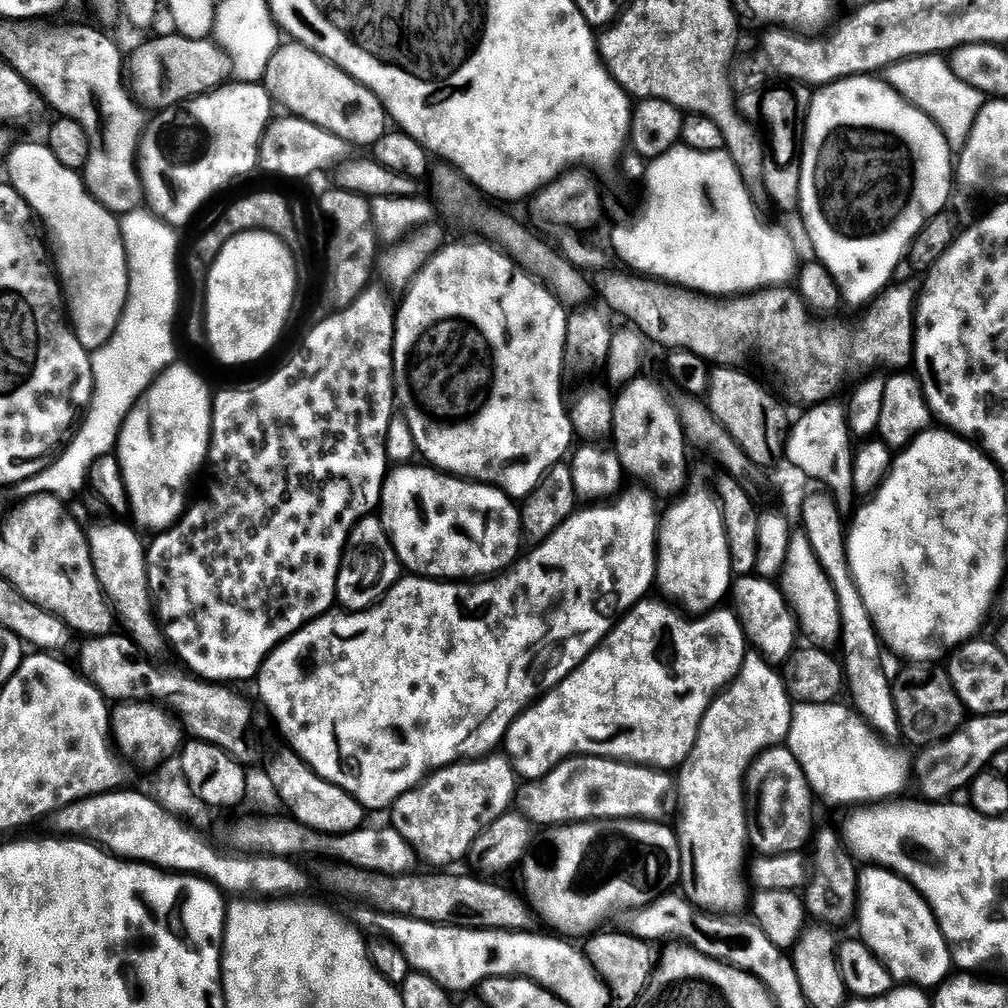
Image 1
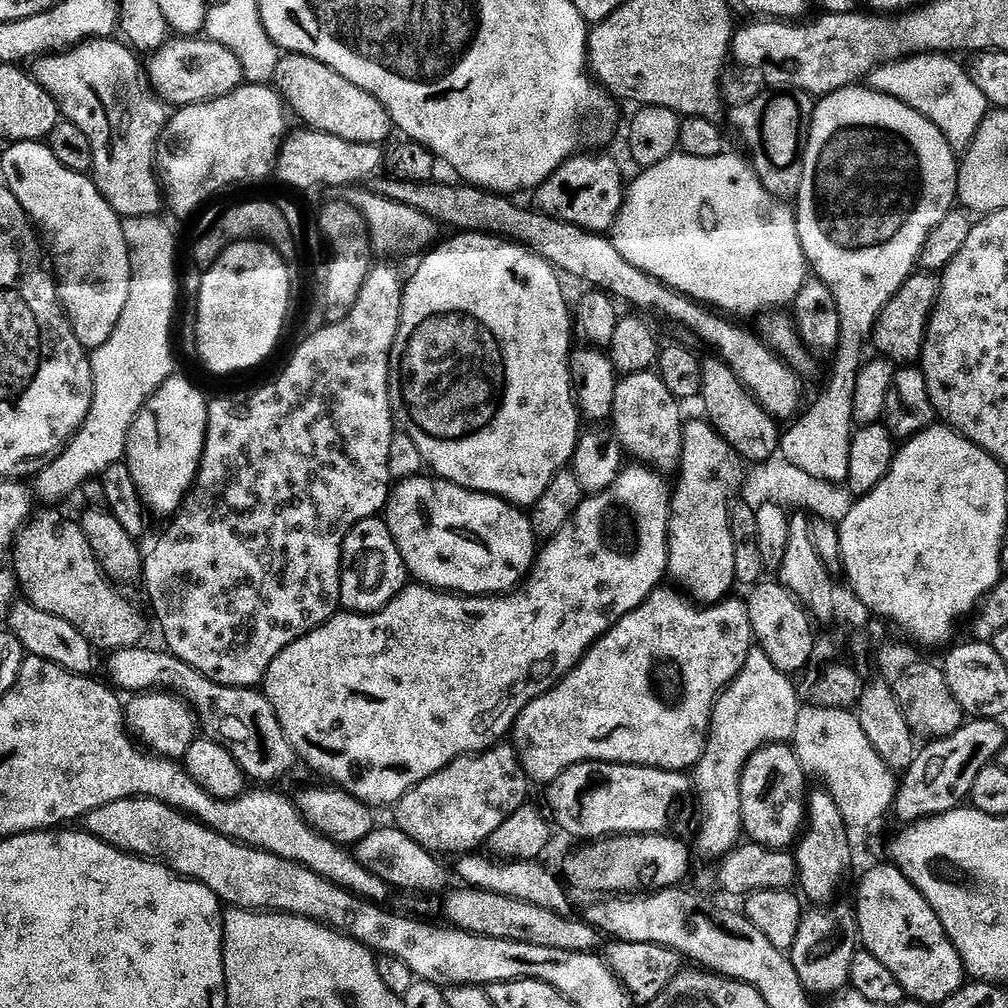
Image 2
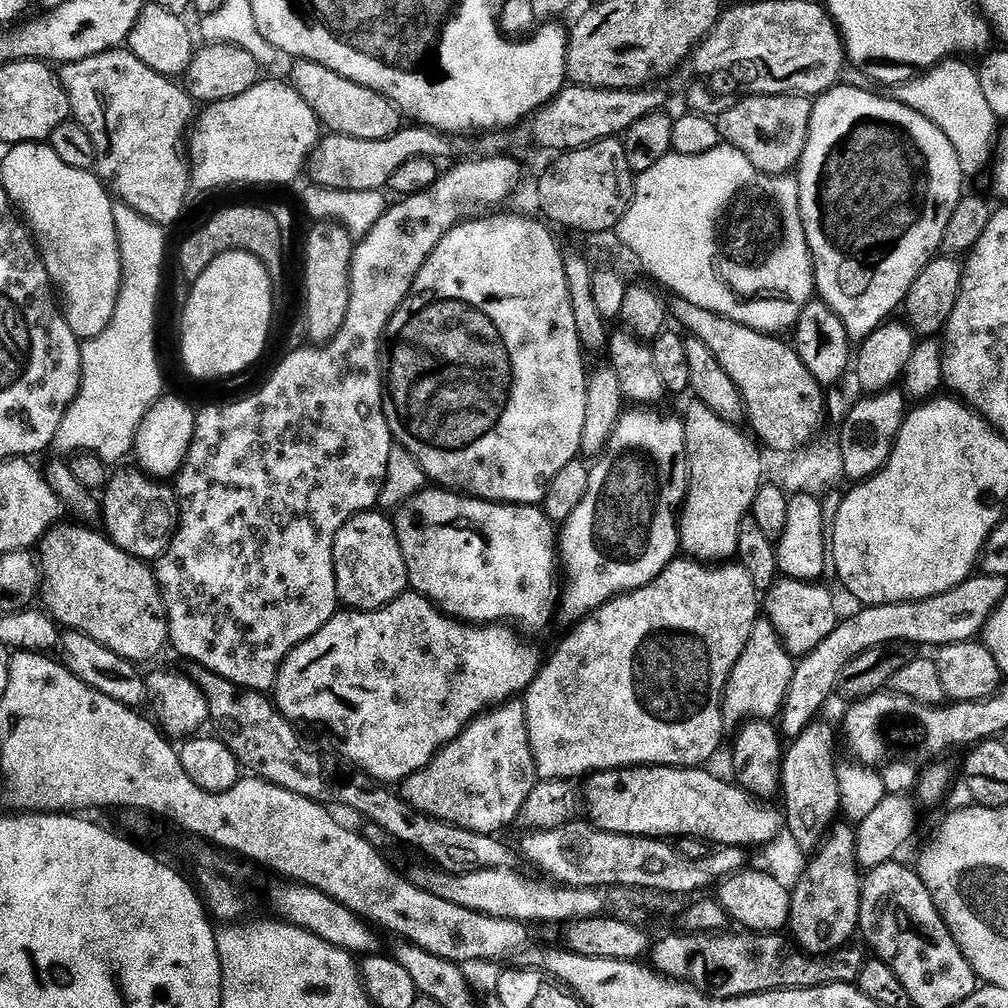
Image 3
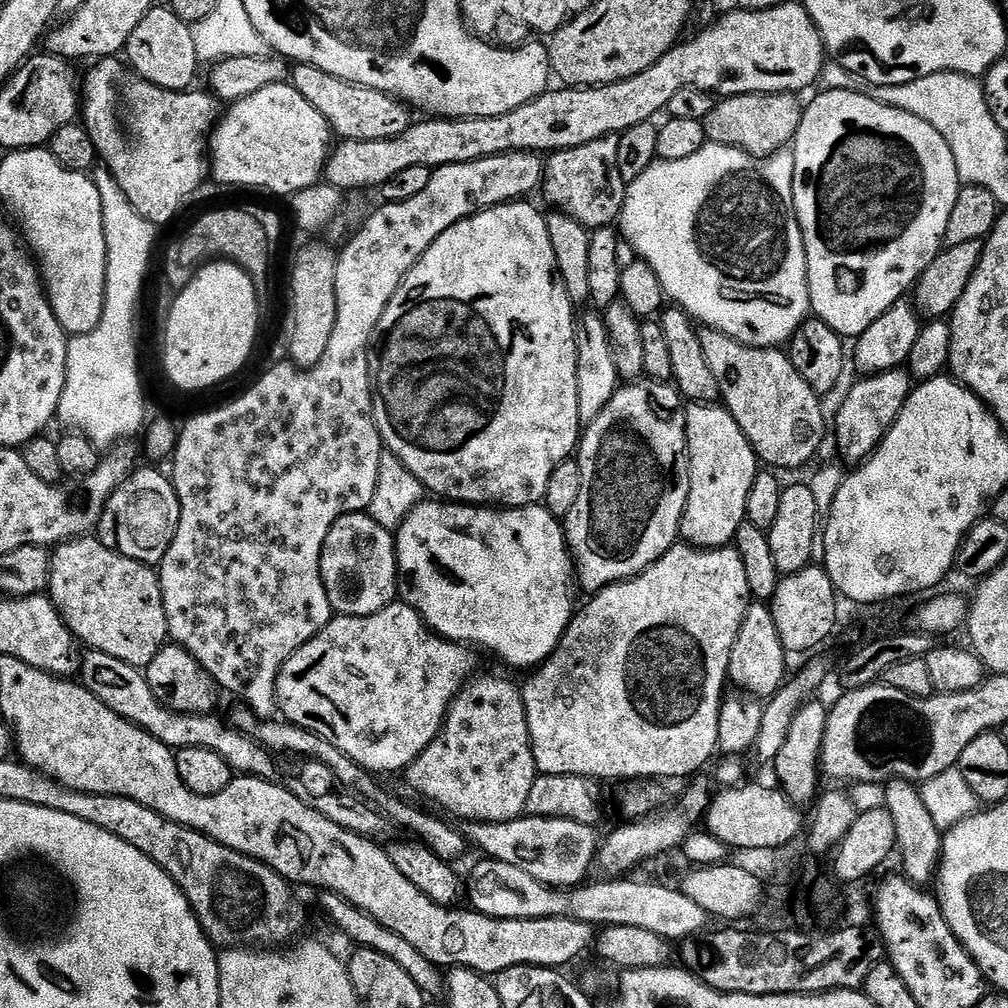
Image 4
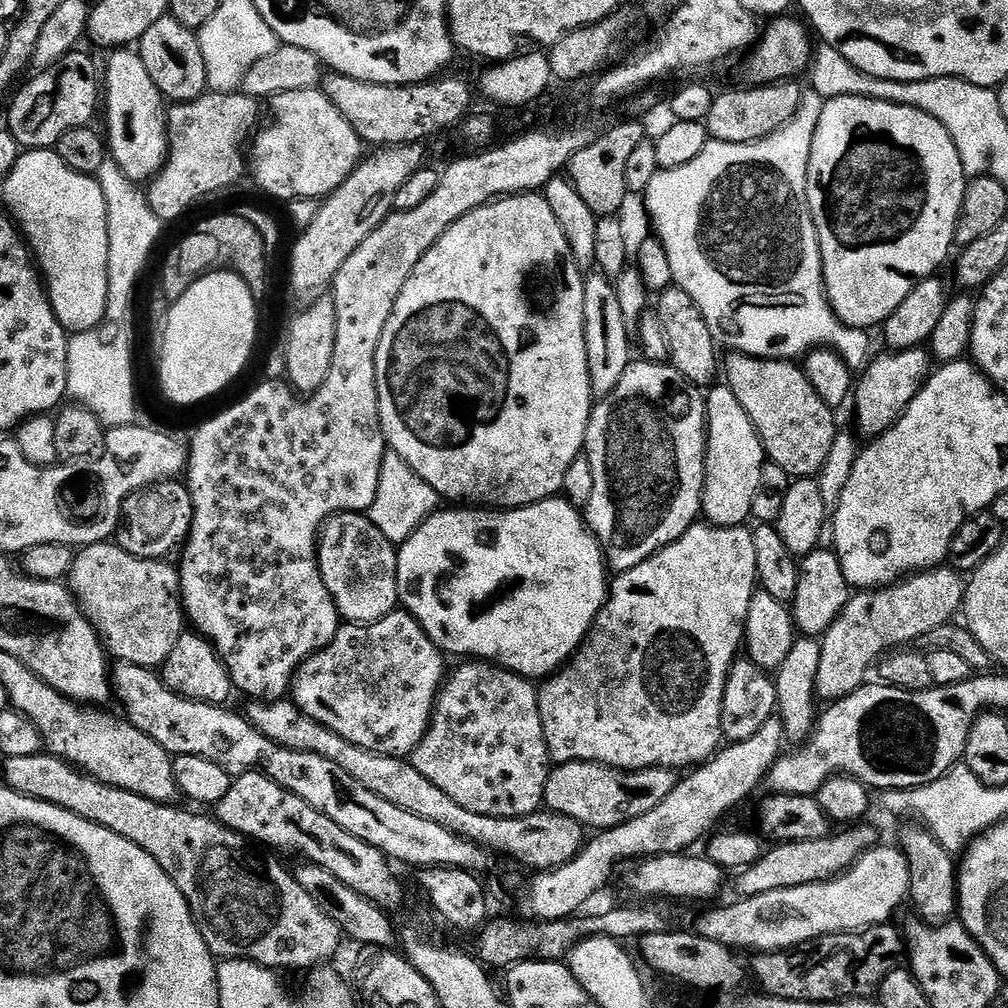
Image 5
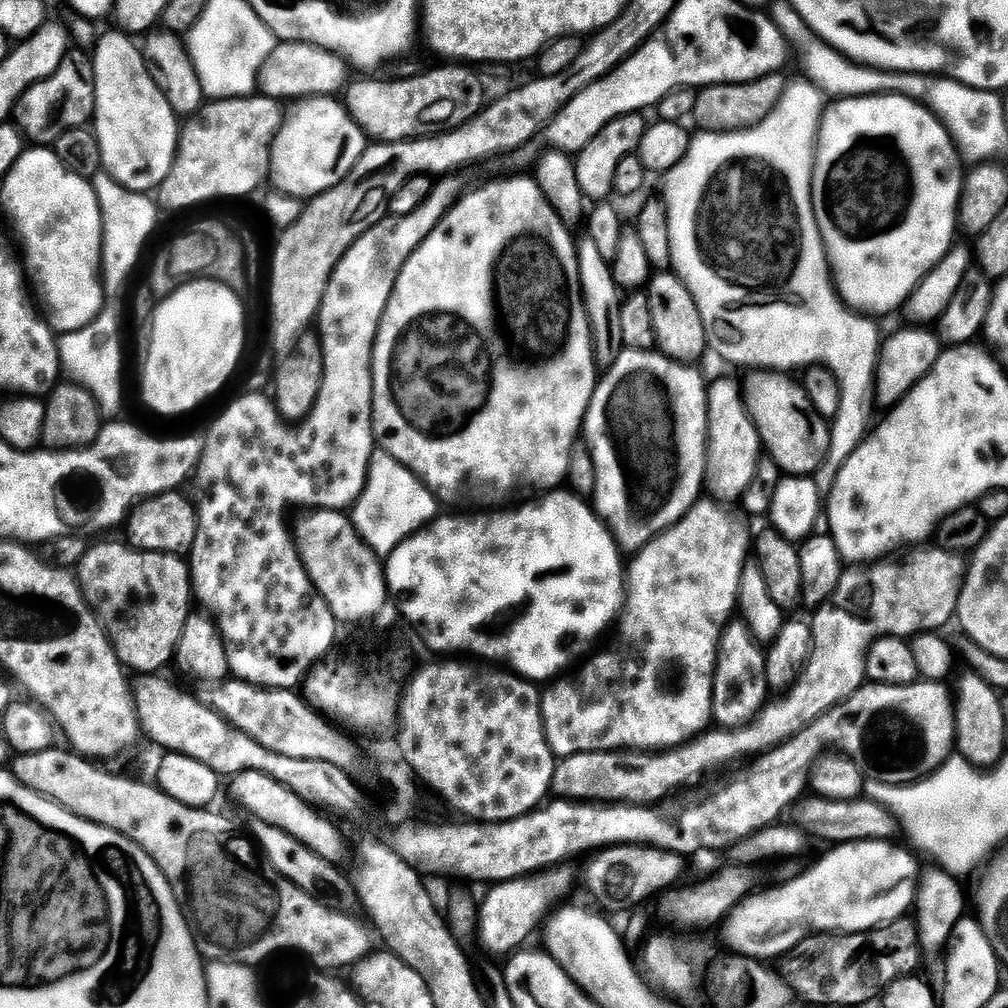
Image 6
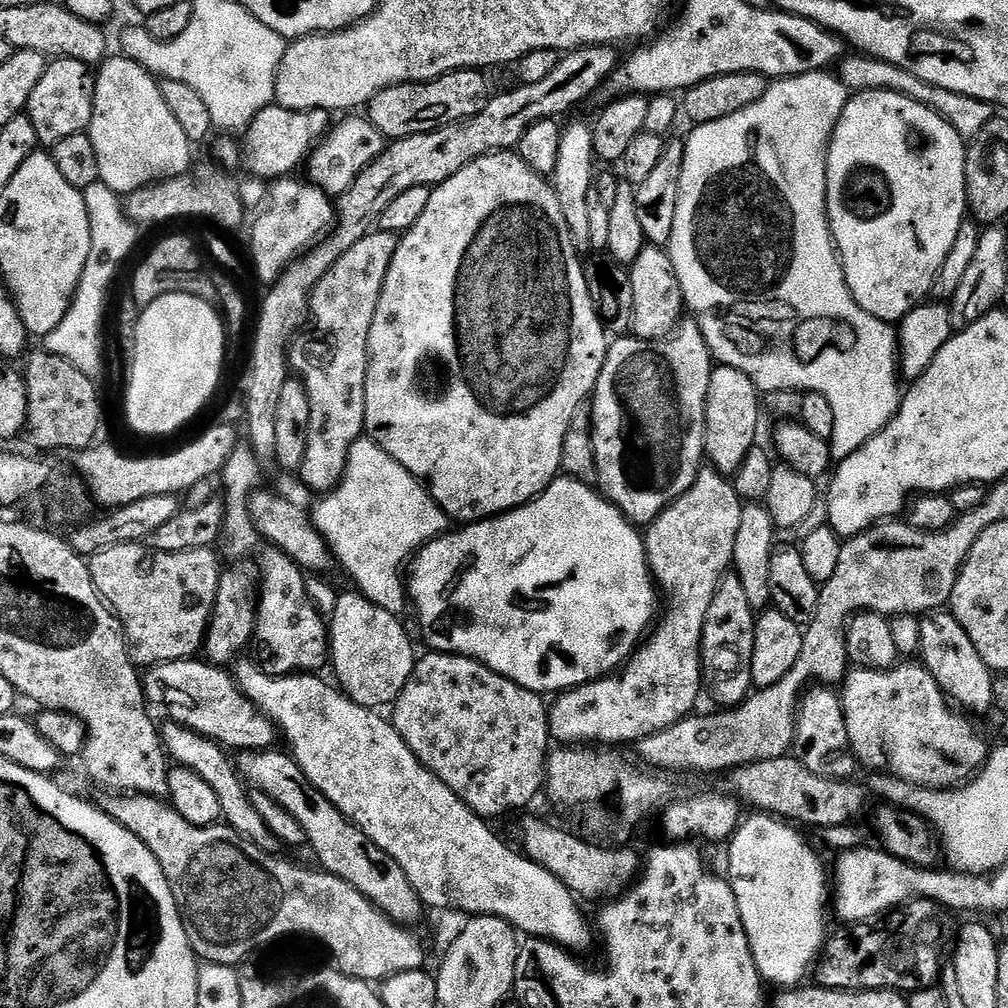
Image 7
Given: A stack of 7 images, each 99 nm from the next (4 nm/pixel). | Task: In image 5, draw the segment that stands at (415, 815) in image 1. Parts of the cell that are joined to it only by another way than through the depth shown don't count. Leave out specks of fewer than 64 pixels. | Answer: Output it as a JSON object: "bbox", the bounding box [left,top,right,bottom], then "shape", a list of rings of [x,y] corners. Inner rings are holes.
{"bbox":[415,662,550,817],"shape":[[[491,662],[461,664],[464,665],[453,676],[451,673],[447,677],[438,693],[441,701],[460,700],[460,704],[435,713],[431,731],[416,747],[415,766],[438,786],[438,790],[454,798],[458,806],[466,806],[466,810],[474,810],[479,816],[521,817],[535,813],[543,805],[544,787],[550,771],[537,685],[531,679]]]}

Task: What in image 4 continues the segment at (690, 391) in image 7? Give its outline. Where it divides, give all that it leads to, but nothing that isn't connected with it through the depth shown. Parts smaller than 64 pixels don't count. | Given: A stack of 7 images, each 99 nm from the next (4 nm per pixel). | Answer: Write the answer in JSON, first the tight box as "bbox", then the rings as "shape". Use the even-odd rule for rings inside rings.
{"bbox":[566,378,690,594],"shape":[[[644,378],[639,382],[629,383],[627,386],[621,387],[619,391],[613,394],[613,398],[608,405],[600,412],[599,419],[603,420],[620,420],[620,425],[614,428],[615,435],[631,434],[636,430],[636,514],[596,514],[594,510],[594,497],[589,495],[587,498],[581,499],[578,506],[574,506],[574,510],[570,510],[570,514],[566,518],[566,535],[568,538],[568,547],[572,553],[575,567],[578,569],[578,584],[588,591],[588,594],[595,594],[608,588],[611,584],[619,584],[625,580],[630,580],[634,576],[645,572],[652,564],[660,561],[668,551],[671,550],[673,544],[677,543],[680,536],[680,523],[684,517],[686,506],[690,503],[688,495],[690,494],[690,458],[688,457],[688,414],[686,411],[685,401],[682,399],[680,389],[671,383],[665,382],[663,379]]]}

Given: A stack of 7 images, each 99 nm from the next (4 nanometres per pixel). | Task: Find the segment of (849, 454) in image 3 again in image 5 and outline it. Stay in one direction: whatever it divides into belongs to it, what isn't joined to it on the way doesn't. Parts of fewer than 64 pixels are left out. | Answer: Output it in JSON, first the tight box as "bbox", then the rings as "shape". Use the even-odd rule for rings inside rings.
{"bbox":[854,347,930,438],"shape":[[[923,347],[884,350],[881,356],[873,355],[870,363],[859,373],[854,384],[856,424],[867,438],[875,438],[891,428],[906,406],[920,393],[920,388],[930,375],[930,356]]]}

